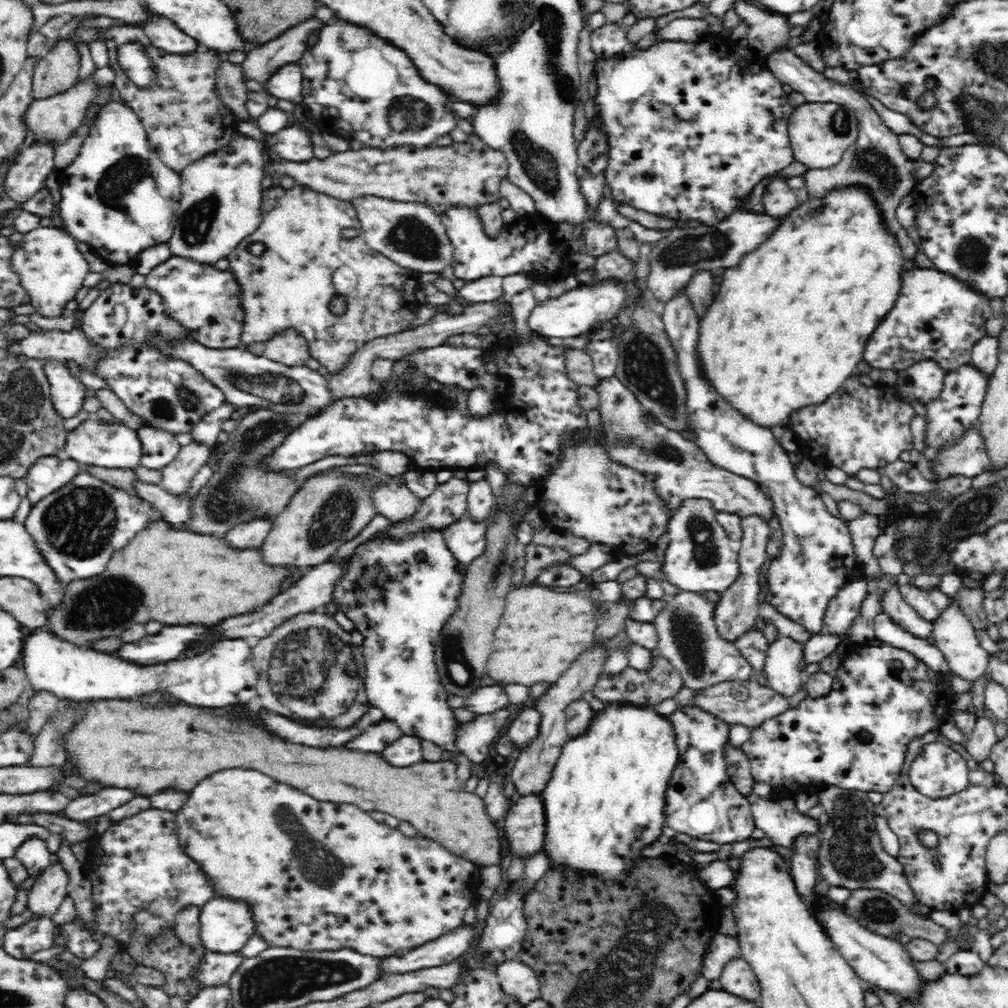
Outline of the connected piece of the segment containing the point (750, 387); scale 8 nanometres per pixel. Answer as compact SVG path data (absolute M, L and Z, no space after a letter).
M844 188L836 190L834 194L828 194L826 200L810 200L810 204L798 206L790 216L784 218L782 226L774 236L762 244L762 248L754 250L750 256L746 256L736 268L726 269L721 274L721 281L718 294L712 299L712 304L707 306L706 316L699 318L700 336L695 346L695 356L698 354L698 368L706 380L714 388L718 396L722 396L739 415L752 420L761 428L783 427L790 421L792 414L804 406L820 404L834 394L844 380L854 372L854 366L862 360L864 342L870 336L870 332L876 328L878 320L892 308L898 292L898 274L902 270L902 256L895 236L886 232L887 228L880 222L880 213L875 202L864 189Z

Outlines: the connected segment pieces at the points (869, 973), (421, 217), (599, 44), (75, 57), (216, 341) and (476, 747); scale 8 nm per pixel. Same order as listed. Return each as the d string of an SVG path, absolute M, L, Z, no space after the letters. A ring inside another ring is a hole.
M827 895L815 897L809 911L815 921L822 927L823 932L830 938L831 943L846 959L846 962L856 971L856 974L866 979L870 986L878 986L895 994L902 1002L918 1003L925 990L926 980L918 972L917 962L910 956L906 945L902 946L897 938L886 937L873 932L846 911L845 906L836 904Z
M366 196L351 202L360 217L360 234L366 243L402 268L439 274L454 262L454 245L441 216L430 205L422 201L384 200L378 196Z
M614 21L596 28L590 33L592 51L599 57L612 57L614 54L624 52L629 44L627 27Z
M60 40L35 64L31 78L33 100L46 100L79 82L80 55L71 40Z
M170 255L169 259L157 264L145 274L145 284L158 291L164 297L166 309L182 325L188 328L190 336L196 342L208 348L230 348L241 346L239 336L242 330L243 310L239 298L239 286L229 270L220 270L214 266L182 260L180 256Z
M499 708L494 712L476 714L471 722L461 724L458 732L458 747L471 763L485 760L488 748L496 741L504 722L514 720L519 709Z

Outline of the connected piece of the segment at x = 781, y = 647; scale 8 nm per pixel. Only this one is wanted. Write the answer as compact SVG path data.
M779 634L778 640L769 645L762 674L767 678L767 686L784 698L792 698L794 694L798 694L804 688L805 674L802 672L802 666L800 666L800 661L803 658L802 652L803 644Z

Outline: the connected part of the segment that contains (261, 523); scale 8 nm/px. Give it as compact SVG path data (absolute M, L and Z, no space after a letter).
M269 517L256 518L257 520L247 524L238 524L230 528L223 537L228 547L234 550L246 550L246 548L259 548L266 534L271 530L272 519Z

